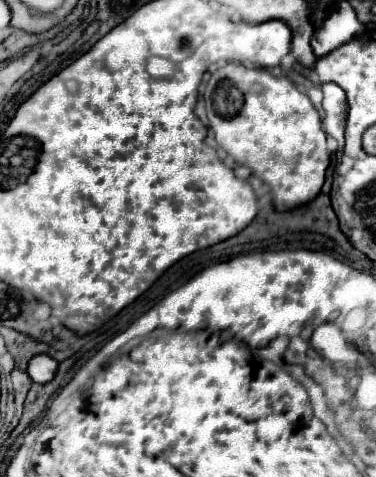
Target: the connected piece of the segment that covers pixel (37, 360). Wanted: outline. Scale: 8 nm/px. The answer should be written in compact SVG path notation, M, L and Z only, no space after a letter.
M34 355L28 361L26 373L36 383L48 383L48 381L52 381L52 377L56 373L56 367L58 367L58 363L50 355Z

